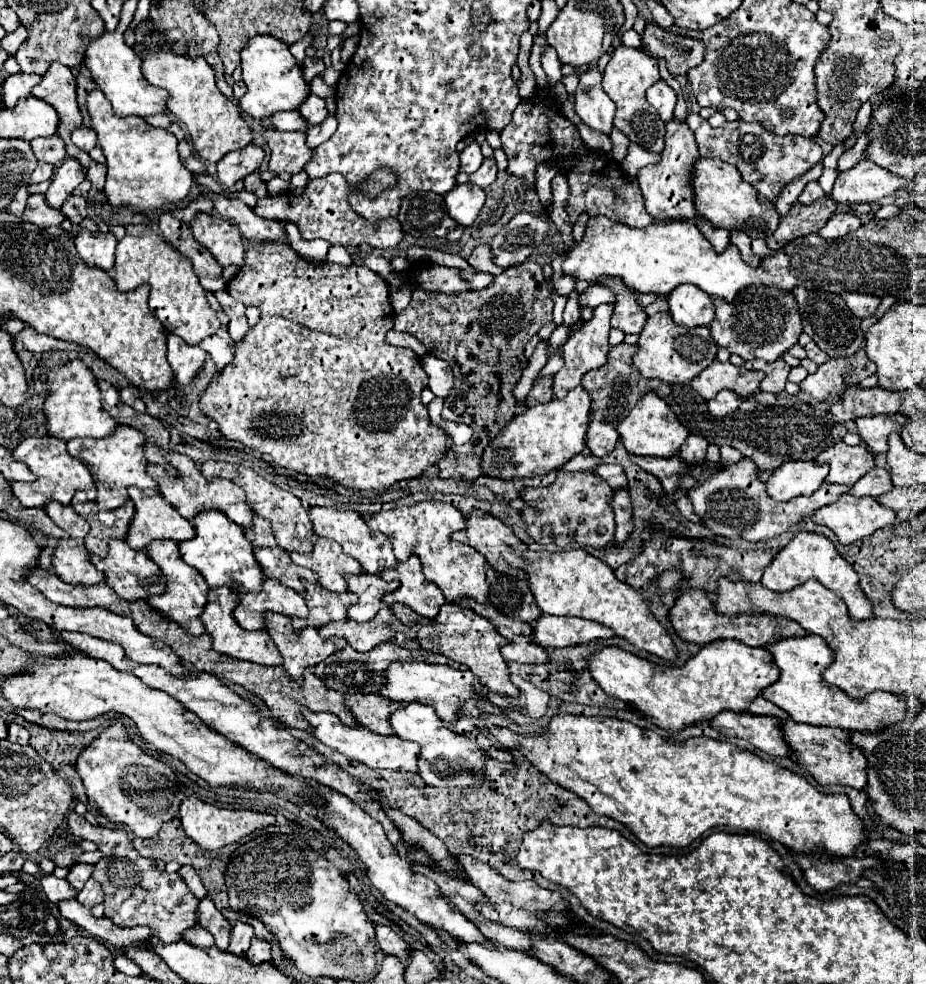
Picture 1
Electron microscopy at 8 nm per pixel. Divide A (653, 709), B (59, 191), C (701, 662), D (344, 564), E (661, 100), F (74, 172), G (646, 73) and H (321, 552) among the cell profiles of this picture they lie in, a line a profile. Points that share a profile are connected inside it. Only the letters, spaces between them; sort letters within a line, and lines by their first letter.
A C
B F
D H
E
G

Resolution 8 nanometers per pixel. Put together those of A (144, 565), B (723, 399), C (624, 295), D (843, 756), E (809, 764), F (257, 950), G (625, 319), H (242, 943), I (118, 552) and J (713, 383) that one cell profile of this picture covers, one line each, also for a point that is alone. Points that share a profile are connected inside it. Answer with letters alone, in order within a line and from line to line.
A I
B
C G
D E
F
H
J

